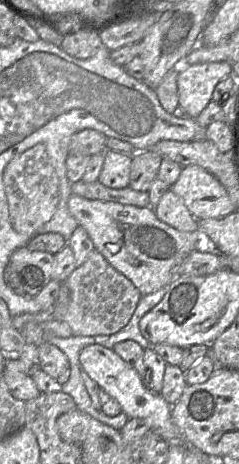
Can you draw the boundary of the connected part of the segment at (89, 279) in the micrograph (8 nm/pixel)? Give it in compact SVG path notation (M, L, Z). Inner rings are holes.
M93 251L89 258L68 276L65 283L70 290L70 302L62 320L70 326L74 336L87 337L117 333L128 324L142 297L135 285L114 269L97 251Z

